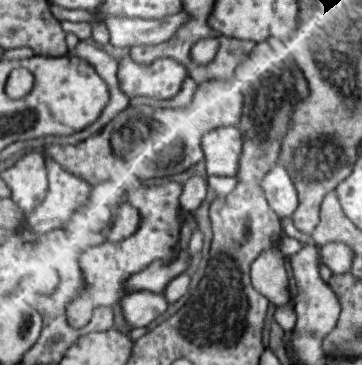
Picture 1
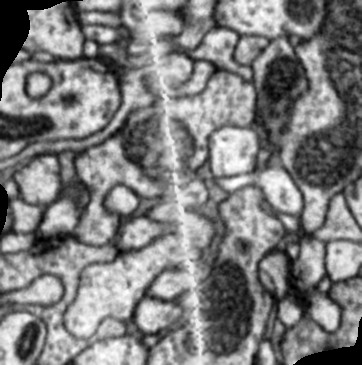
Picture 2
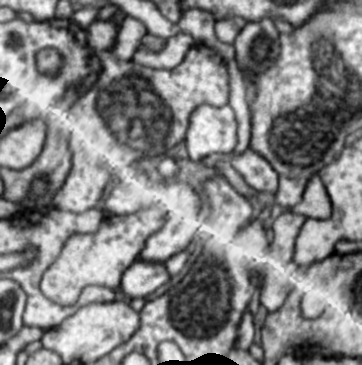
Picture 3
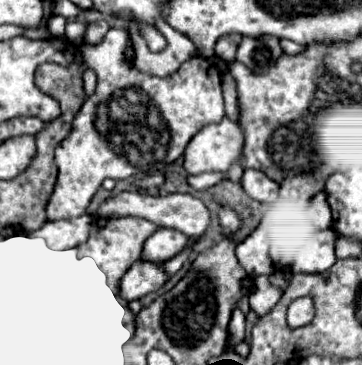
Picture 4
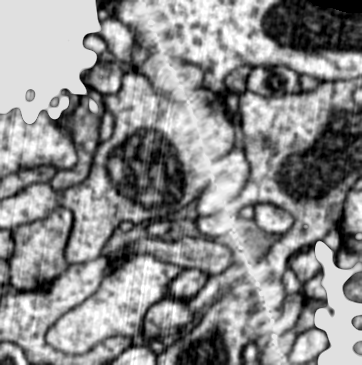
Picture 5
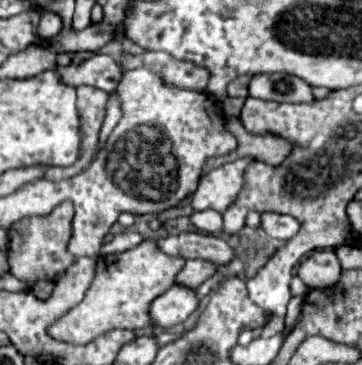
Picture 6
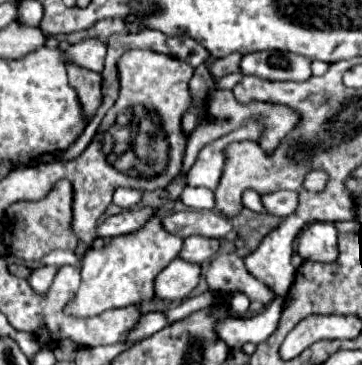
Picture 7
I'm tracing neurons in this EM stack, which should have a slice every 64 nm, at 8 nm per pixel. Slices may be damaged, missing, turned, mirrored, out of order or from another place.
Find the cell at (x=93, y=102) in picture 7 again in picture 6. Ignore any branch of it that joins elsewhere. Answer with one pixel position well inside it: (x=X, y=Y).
(x=92, y=102)

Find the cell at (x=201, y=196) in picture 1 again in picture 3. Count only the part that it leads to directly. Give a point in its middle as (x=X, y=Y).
(x=170, y=170)

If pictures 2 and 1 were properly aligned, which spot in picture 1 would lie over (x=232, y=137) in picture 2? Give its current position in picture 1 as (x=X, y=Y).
(x=225, y=137)

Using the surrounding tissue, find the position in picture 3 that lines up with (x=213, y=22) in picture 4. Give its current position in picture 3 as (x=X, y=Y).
(x=216, y=9)

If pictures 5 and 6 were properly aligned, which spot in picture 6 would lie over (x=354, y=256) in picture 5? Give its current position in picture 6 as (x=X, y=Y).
(x=356, y=261)

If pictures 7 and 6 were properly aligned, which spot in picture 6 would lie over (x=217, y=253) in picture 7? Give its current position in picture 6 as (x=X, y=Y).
(x=221, y=276)

